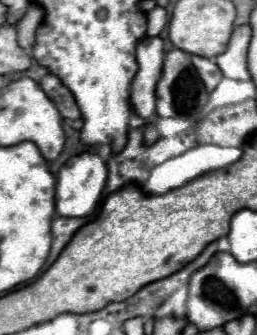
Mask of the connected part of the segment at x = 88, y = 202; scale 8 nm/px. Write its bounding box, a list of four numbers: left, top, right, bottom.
[56,150,108,216]

